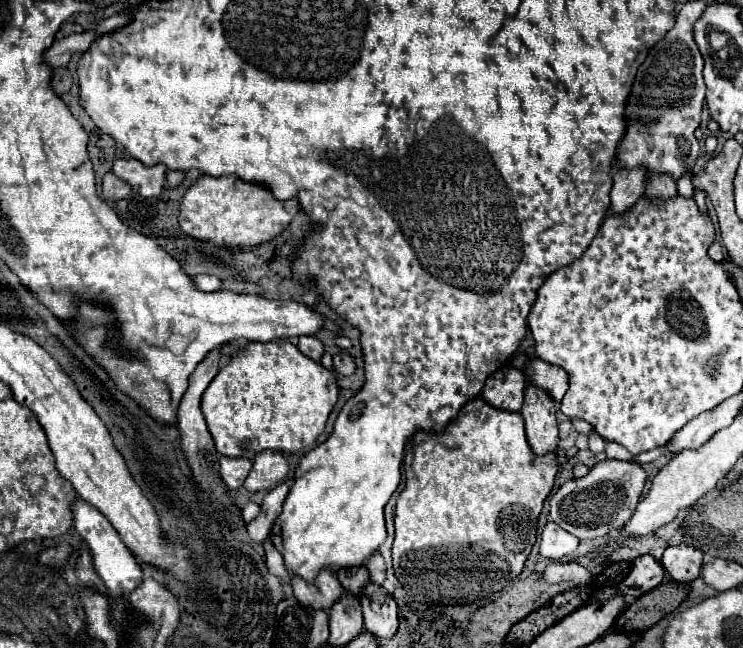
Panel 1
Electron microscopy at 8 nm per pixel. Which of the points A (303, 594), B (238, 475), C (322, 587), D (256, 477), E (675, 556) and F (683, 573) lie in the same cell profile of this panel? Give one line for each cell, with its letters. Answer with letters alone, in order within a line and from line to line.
A C
B
D
E F

